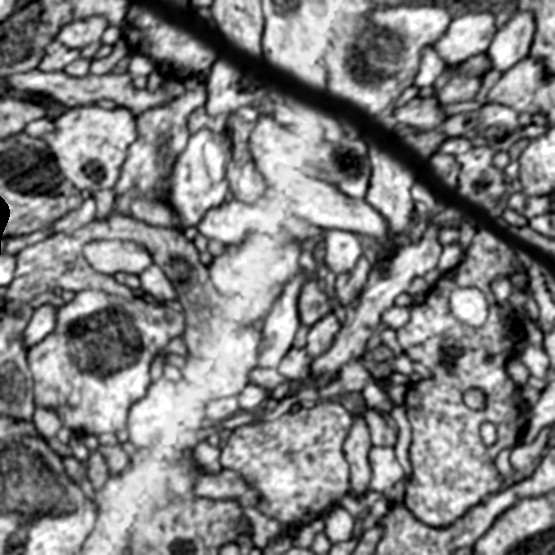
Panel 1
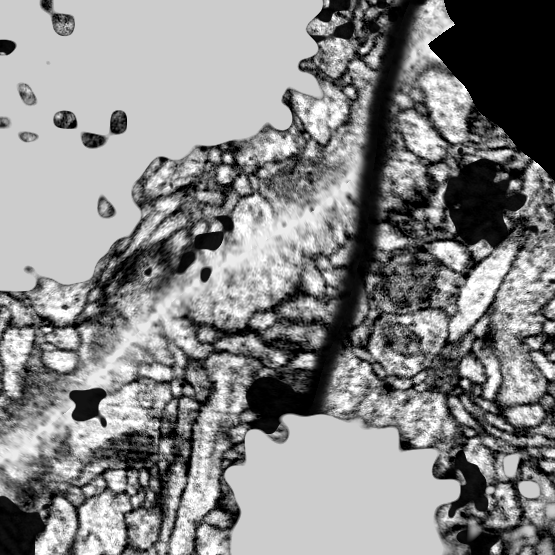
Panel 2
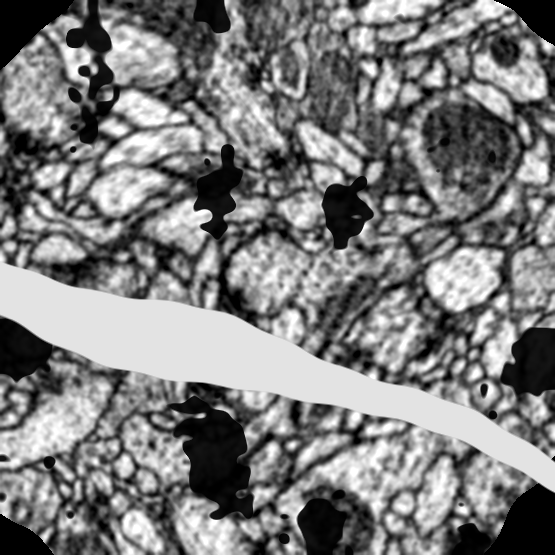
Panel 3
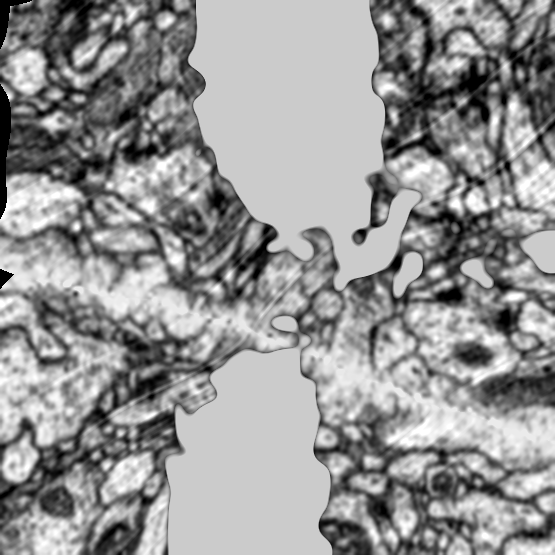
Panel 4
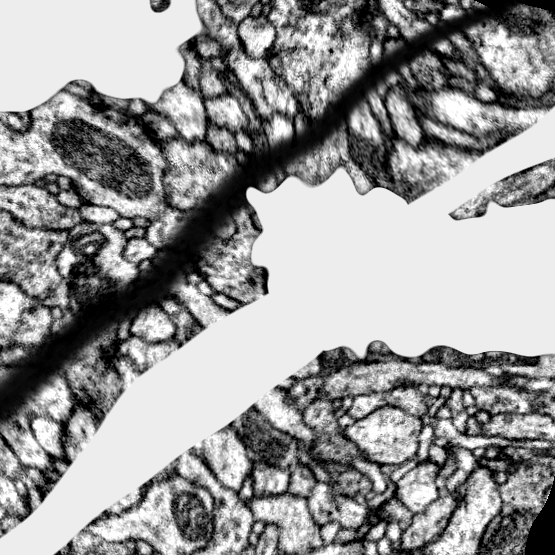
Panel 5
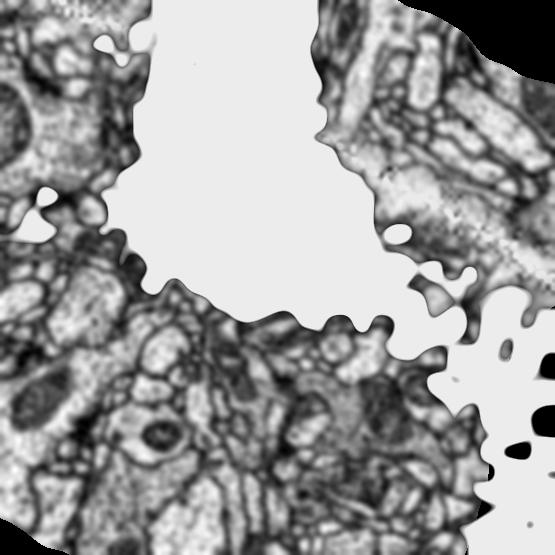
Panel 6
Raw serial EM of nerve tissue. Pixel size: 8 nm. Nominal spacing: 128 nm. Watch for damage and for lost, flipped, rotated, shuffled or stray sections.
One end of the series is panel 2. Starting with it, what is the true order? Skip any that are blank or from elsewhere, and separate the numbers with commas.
2, 3, 4, 6, 5, 1

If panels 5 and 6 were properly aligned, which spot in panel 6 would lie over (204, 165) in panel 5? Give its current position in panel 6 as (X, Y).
(78, 300)

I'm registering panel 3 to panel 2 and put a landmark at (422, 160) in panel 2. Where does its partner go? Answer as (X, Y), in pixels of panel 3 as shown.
(453, 90)

